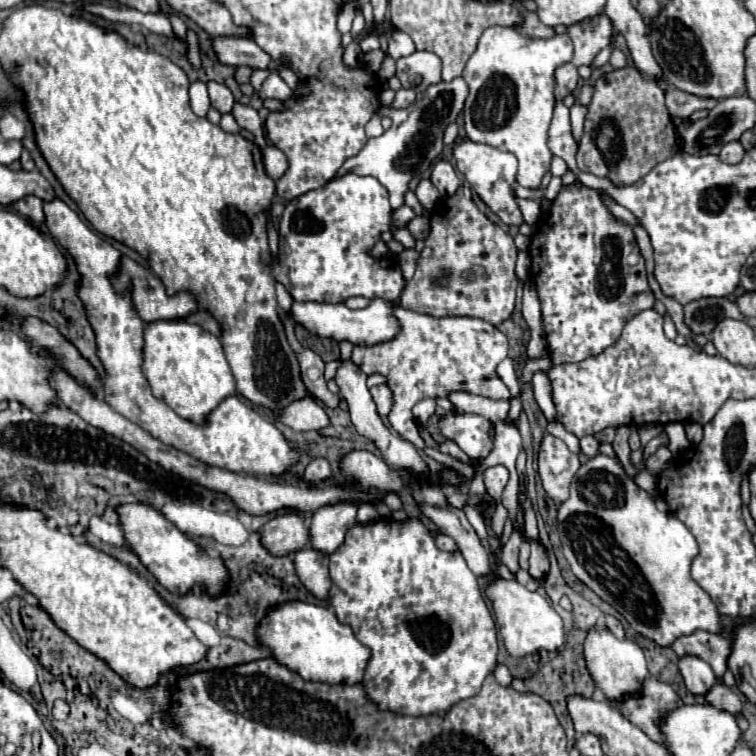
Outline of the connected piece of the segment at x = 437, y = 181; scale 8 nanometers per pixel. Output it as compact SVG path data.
M437 160L435 162L433 172L431 172L431 182L443 198L447 198L447 194L455 194L455 190L461 184L455 168L447 160Z

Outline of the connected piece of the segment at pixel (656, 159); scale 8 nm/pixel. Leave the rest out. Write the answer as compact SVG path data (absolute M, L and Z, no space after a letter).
M627 66L595 82L593 100L585 116L585 132L577 152L581 172L609 178L615 186L631 186L675 152L679 152L675 124L665 108L663 90L655 80L645 80L635 66Z

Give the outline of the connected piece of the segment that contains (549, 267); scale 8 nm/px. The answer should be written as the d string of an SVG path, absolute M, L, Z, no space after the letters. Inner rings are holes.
M575 184L571 186L563 186L561 192L557 194L557 198L553 200L553 206L551 206L551 212L549 216L545 216L541 220L541 226L539 230L533 234L531 238L531 246L529 246L529 256L531 256L531 276L533 276L533 282L535 282L535 288L537 288L537 294L539 294L539 302L541 302L541 314L543 314L543 328L545 328L545 334L547 334L547 346L549 346L549 358L553 364L567 364L567 362L581 362L585 358L591 358L591 356L597 356L601 354L605 348L609 348L611 344L617 342L617 338L621 336L621 330L623 326L639 312L647 310L647 308L653 308L653 302L655 302L655 296L647 284L647 274L645 274L645 260L641 258L639 254L639 248L637 248L637 242L635 242L635 236L633 236L633 230L629 224L621 222L621 220L615 220L611 216L611 212L603 206L601 198L599 198L599 192L601 190L591 190L587 186L583 188L577 188Z

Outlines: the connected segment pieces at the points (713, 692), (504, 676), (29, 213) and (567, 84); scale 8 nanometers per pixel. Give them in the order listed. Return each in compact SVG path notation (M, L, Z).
M715 684L715 686L707 692L705 700L707 700L707 704L711 704L713 708L723 710L723 712L729 712L729 714L733 714L733 716L737 716L737 714L741 712L741 702L739 702L737 694L735 694L731 688L727 688L725 684Z
M497 664L493 671L493 675L497 682L499 682L502 686L511 686L513 677L505 664Z
M27 196L23 198L23 202L15 202L11 204L11 208L15 208L17 212L21 212L23 216L27 216L33 222L45 222L45 214L43 214L43 200L35 198L35 196Z
M563 64L557 72L555 72L555 82L557 82L557 88L555 88L555 98L557 100L563 100L567 94L571 94L577 86L577 80L579 80L579 74L577 74L577 66L573 64Z

